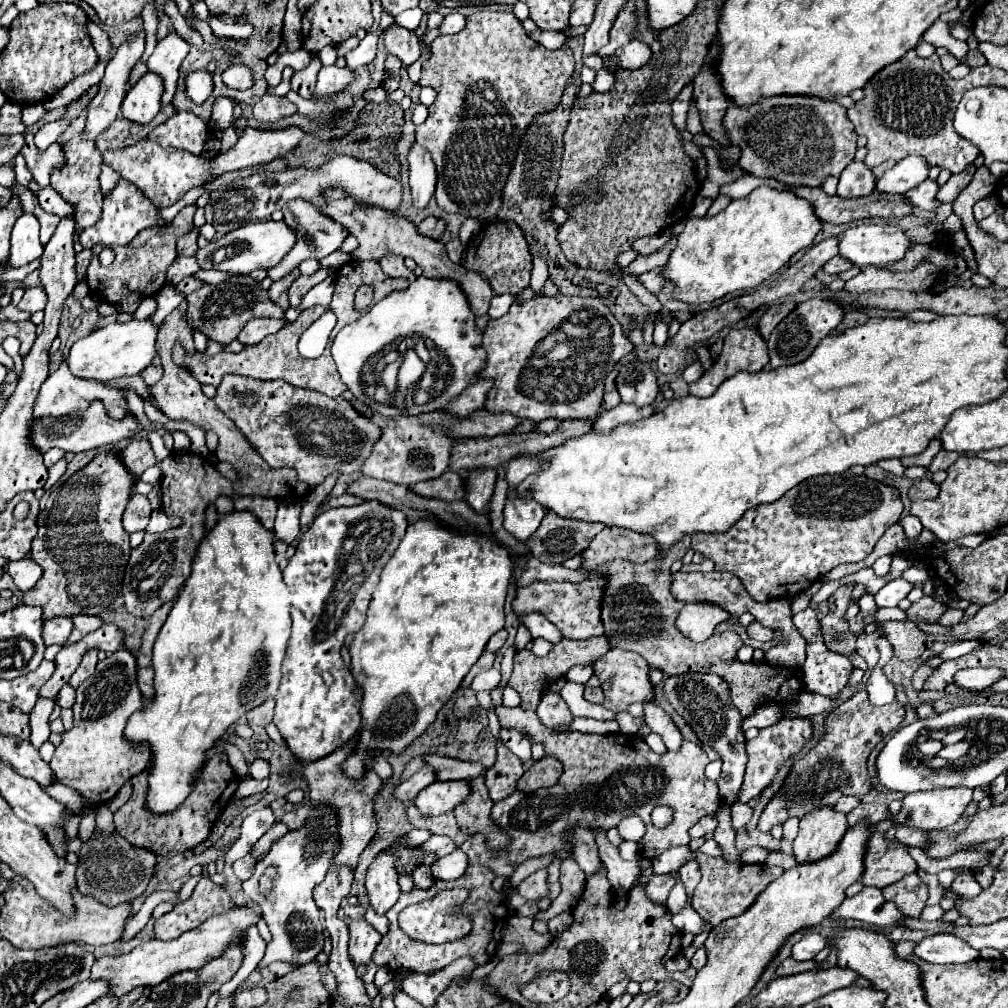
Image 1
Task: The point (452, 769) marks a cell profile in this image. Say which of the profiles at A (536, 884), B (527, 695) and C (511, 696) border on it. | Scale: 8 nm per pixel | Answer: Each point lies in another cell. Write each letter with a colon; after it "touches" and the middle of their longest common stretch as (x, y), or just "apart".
A: apart
B: apart
C: apart

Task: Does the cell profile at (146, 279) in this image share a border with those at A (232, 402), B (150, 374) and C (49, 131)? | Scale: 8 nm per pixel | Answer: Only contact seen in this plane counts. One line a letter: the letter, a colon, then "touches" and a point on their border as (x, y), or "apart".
A: apart
B: apart
C: apart

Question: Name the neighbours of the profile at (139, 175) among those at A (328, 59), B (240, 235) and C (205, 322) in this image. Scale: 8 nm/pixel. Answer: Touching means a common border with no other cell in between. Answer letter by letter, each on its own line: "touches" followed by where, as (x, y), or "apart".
A: apart
B: apart
C: apart

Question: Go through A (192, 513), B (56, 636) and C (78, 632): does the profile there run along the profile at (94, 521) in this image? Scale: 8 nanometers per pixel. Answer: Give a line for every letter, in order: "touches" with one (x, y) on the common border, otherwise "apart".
A: touches (123, 577)
B: touches (57, 615)
C: touches (84, 614)

